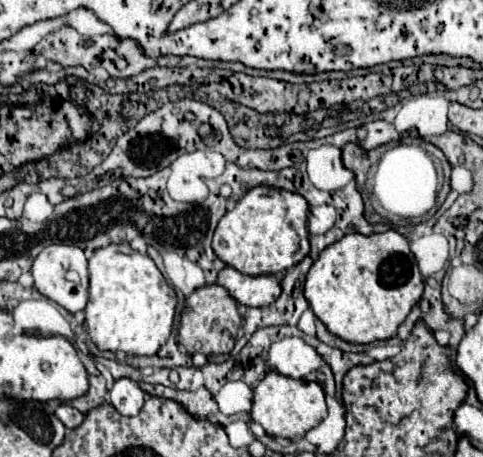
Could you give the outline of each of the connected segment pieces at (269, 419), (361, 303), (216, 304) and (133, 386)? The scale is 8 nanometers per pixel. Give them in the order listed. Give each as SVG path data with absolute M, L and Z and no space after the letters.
M266 372L260 384L254 388L254 406L250 416L254 422L262 424L270 436L294 438L304 436L310 428L318 426L326 418L326 400L324 390L318 382L290 380L290 376L282 376L278 372Z
M396 230L370 234L370 236L358 232L346 234L342 240L330 244L320 252L304 284L304 296L310 308L314 310L316 318L320 318L334 336L356 344L370 344L376 340L394 338L398 326L410 314L414 304L420 302L422 292L424 292L424 278L418 272L414 254L410 252L410 242Z
M218 284L202 286L186 298L186 306L184 306L184 312L180 316L178 340L190 352L194 350L194 344L200 342L202 344L200 352L204 352L206 356L228 354L234 346L234 340L236 340L240 326L242 326L242 318L238 312L238 302L226 292L226 288L222 288Z
M120 378L114 382L110 390L110 404L122 414L122 416L136 416L142 410L144 404L144 390L138 386L138 382L130 378Z

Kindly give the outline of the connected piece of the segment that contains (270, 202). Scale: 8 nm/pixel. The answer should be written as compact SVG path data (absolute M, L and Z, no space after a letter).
M258 186L252 188L234 210L226 212L214 232L214 254L228 266L248 276L278 274L298 264L310 250L306 228L308 202L296 192Z

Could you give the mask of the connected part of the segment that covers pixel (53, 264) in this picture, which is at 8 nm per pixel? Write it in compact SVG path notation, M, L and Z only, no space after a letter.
M50 244L36 256L30 272L34 276L36 290L40 294L44 294L46 298L58 302L60 306L64 306L72 314L86 308L86 302L88 302L88 260L86 260L82 248L68 246L68 244Z

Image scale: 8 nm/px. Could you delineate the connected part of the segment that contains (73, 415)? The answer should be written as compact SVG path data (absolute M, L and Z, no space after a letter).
M60 404L60 406L56 408L56 416L62 420L62 424L64 424L66 428L78 428L78 426L82 424L82 420L84 420L84 414L78 412L76 408L68 406L68 404Z

